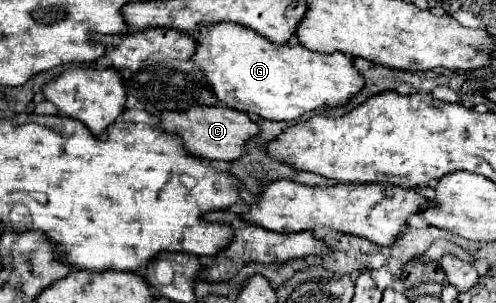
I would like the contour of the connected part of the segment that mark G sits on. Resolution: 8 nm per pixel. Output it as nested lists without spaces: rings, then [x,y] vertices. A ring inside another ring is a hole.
[[[217,22],[205,26],[205,30],[199,30],[195,34],[195,42],[197,42],[197,50],[193,54],[193,64],[205,72],[205,78],[213,88],[215,98],[229,108],[235,108],[239,112],[263,120],[293,122],[319,106],[345,104],[365,84],[361,74],[353,68],[353,60],[343,52],[321,54],[321,52],[311,52],[301,44],[291,44],[291,46],[273,44],[255,30],[233,22]]]

